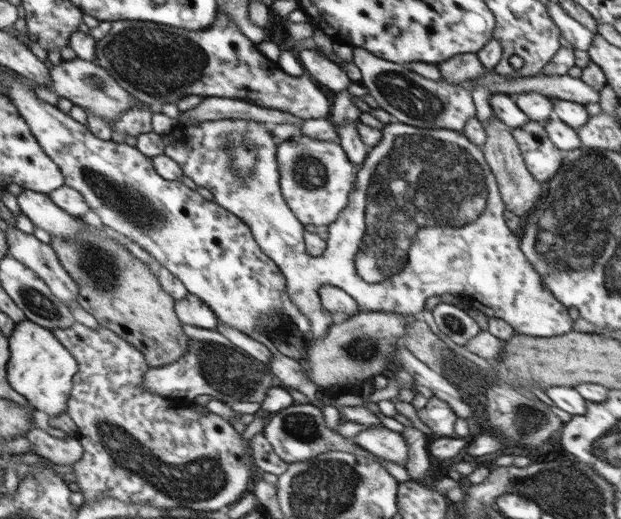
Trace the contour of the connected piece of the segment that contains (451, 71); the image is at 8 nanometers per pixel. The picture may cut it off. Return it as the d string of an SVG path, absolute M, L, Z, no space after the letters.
M476 53L456 54L455 57L436 65L443 74L441 79L455 86L463 86L463 82L471 82L471 79L490 72L489 68L484 67Z

